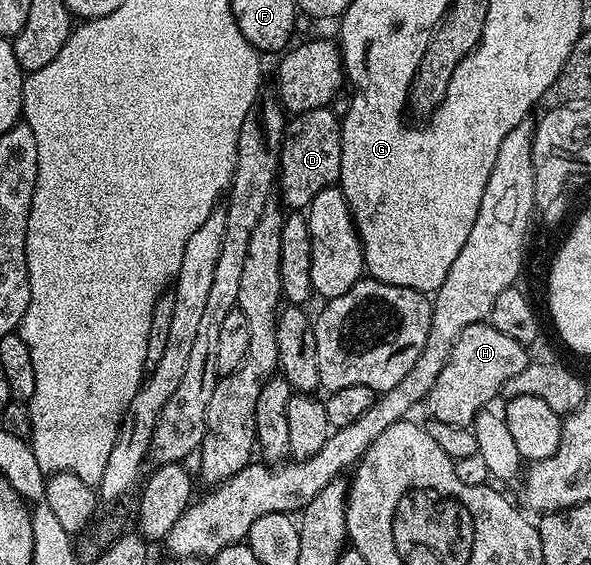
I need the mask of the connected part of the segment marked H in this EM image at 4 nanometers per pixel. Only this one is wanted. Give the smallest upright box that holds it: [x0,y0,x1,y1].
[428,321,531,427]

